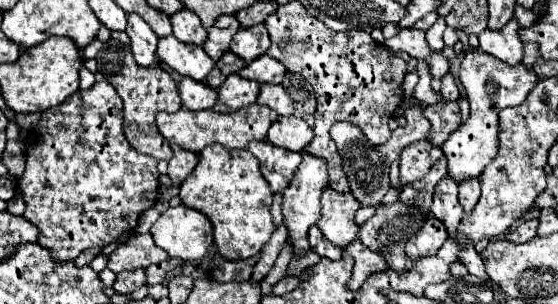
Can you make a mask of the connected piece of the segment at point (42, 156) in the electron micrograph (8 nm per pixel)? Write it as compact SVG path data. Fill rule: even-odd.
M99 81L89 91L77 91L75 95L67 97L67 101L63 101L63 105L59 105L57 109L47 109L47 113L41 113L39 125L35 129L31 129L29 135L27 135L27 167L25 167L23 177L19 179L17 189L21 189L23 197L25 197L25 217L41 229L37 243L41 247L51 249L55 259L69 261L69 259L75 259L83 249L89 249L93 245L109 245L111 241L115 241L123 233L131 233L135 229L139 215L157 201L157 193L159 193L157 159L141 155L139 151L131 149L131 145L129 145L129 141L125 139L125 133L123 133L123 101L109 81Z

